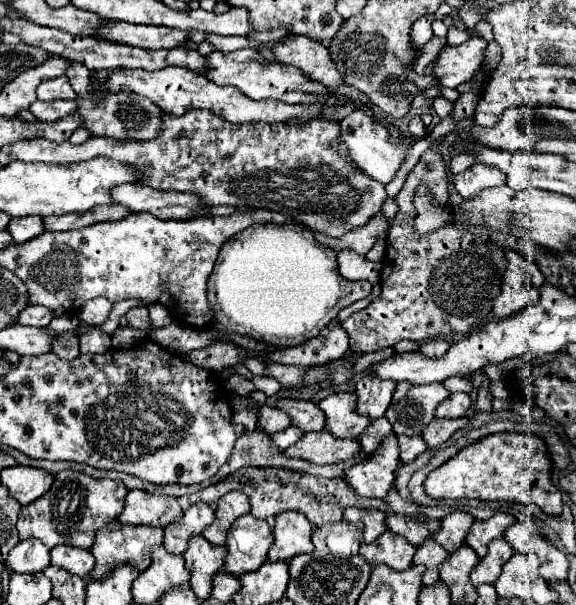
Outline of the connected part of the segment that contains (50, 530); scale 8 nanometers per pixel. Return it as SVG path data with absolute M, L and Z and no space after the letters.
M63 470L55 476L49 492L45 492L39 500L21 506L17 520L19 540L37 538L49 550L59 544L69 544L89 550L95 542L97 530L119 518L125 496L127 496L127 488L123 486L123 482L95 480L83 472Z

